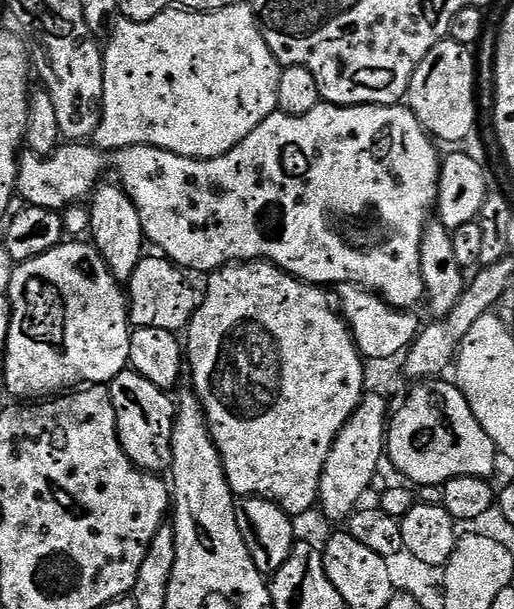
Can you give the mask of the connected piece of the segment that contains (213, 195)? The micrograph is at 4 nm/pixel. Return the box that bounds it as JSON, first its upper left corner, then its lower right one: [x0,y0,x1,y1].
[17,102,442,310]

